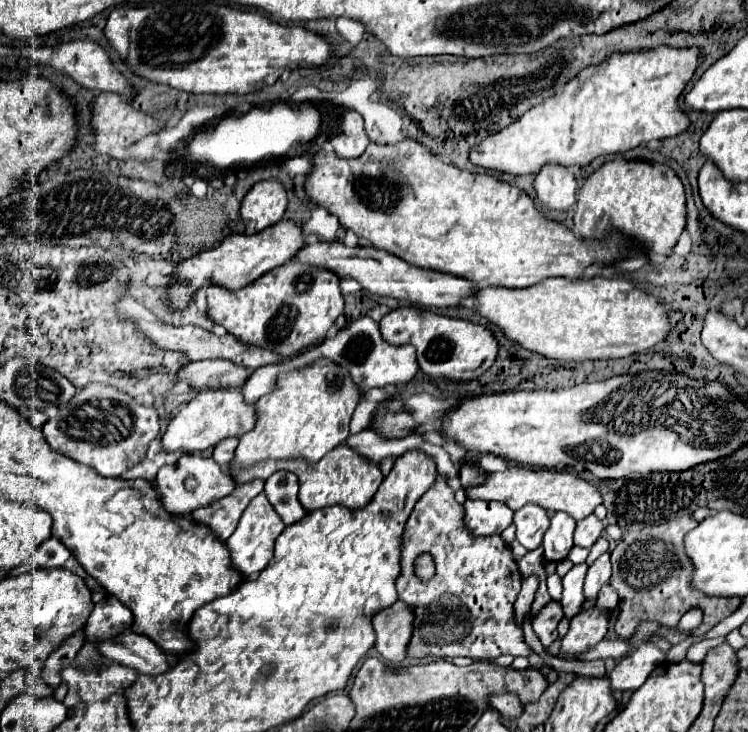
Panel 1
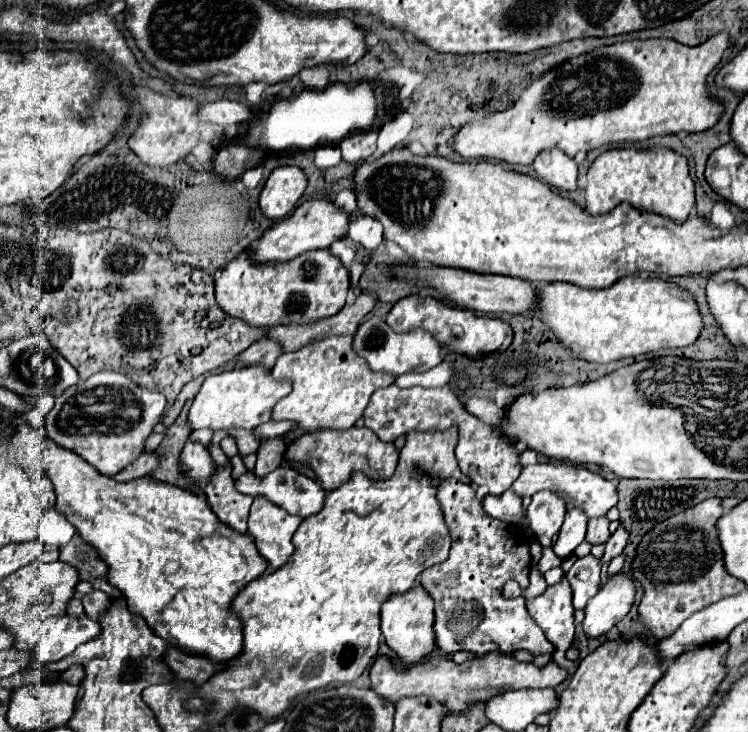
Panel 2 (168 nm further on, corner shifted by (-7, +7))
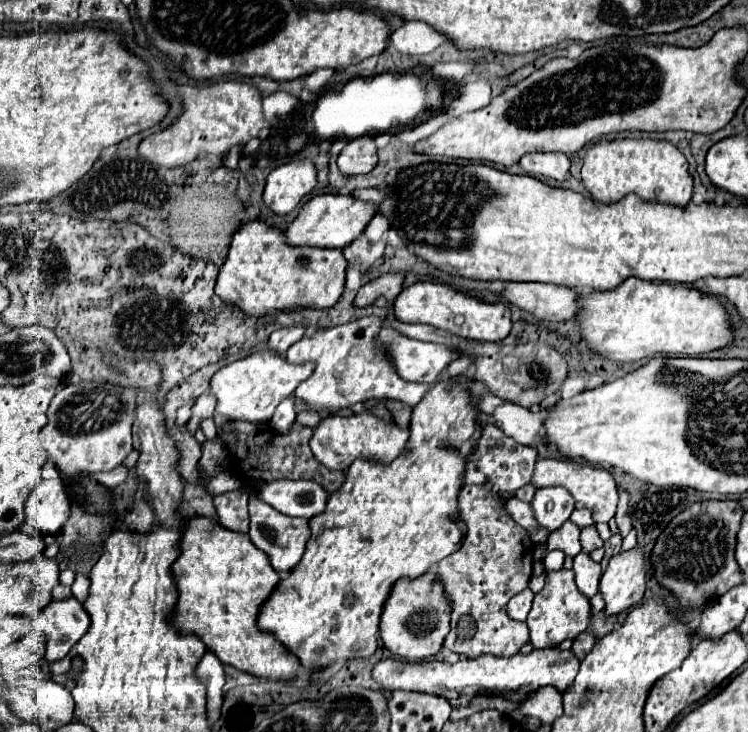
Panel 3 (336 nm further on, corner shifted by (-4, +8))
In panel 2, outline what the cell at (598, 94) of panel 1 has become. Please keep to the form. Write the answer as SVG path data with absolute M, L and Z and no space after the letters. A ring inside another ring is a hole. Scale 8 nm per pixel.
M726 32L708 38L700 46L684 46L668 38L628 40L600 46L536 78L510 108L464 124L454 136L452 148L462 158L496 158L506 160L508 164L532 164L546 148L560 148L574 158L578 152L590 152L604 144L642 142L652 136L678 132L704 132L714 126L724 112L724 106L710 98L706 78L722 62L724 52L730 50L730 46L732 42Z

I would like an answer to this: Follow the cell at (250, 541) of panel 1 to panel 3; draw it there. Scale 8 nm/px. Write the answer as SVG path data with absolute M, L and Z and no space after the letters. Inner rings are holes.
M249 499L249 519L251 519L249 537L251 537L253 545L269 555L269 561L277 573L291 571L299 563L299 559L305 551L305 543L309 539L307 519L287 517L287 515L279 513L277 509L273 509L271 505L263 503L261 499Z

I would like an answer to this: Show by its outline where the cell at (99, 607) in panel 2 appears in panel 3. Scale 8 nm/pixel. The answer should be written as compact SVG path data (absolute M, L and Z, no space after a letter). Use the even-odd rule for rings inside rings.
M77 575L77 577L75 577L75 583L73 583L73 587L71 587L71 591L73 591L75 599L83 603L83 599L87 599L87 595L89 595L89 577Z

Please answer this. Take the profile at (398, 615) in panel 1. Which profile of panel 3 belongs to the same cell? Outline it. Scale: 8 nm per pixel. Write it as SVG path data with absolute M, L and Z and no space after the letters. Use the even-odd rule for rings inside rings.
M433 571L421 575L419 579L399 579L383 605L379 635L383 645L405 661L427 659L441 651L441 643L449 631L449 613L451 607L447 607L443 587L439 587Z

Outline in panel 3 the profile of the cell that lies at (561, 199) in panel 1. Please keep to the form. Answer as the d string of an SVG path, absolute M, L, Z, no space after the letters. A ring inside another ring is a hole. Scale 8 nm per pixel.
M527 153L519 165L531 177L551 177L559 183L567 179L571 167L569 157L563 153Z

